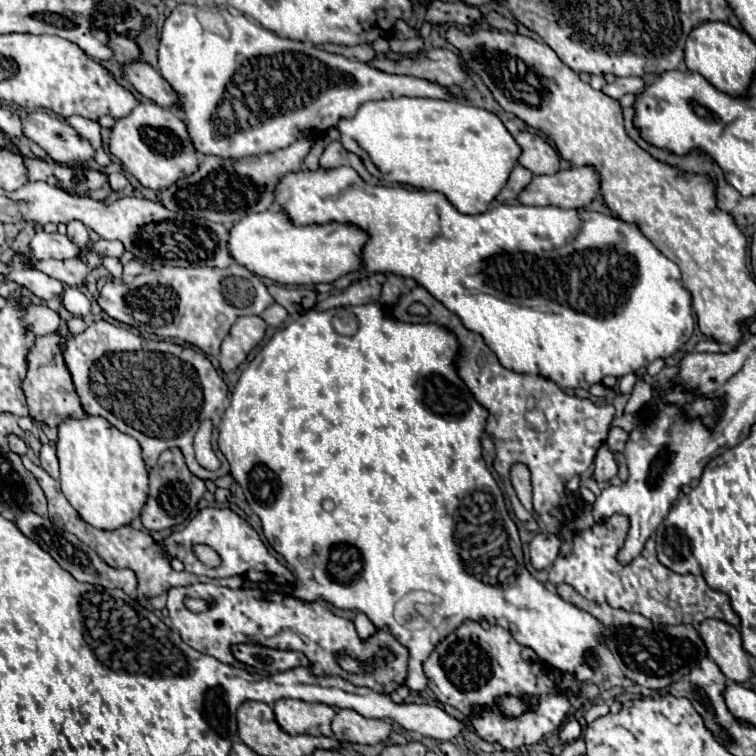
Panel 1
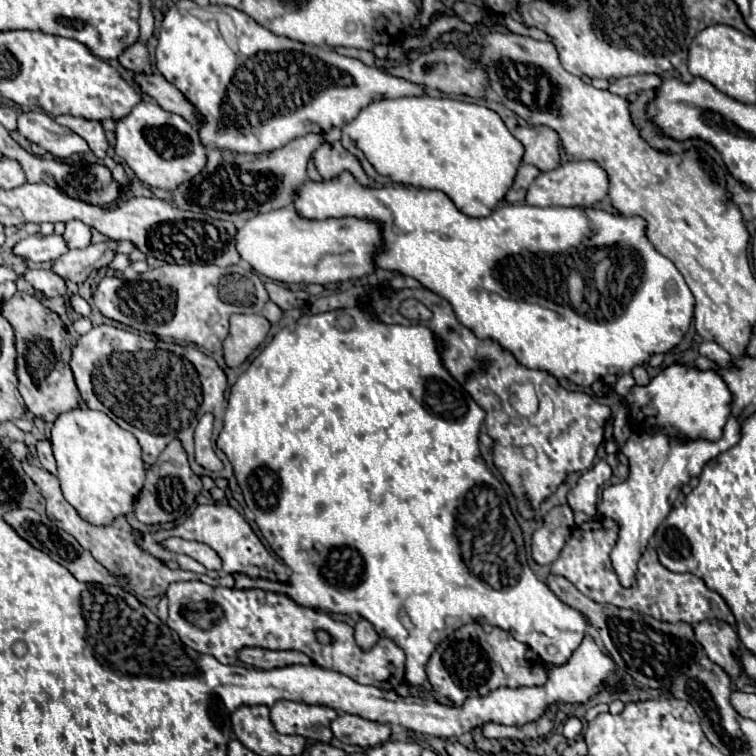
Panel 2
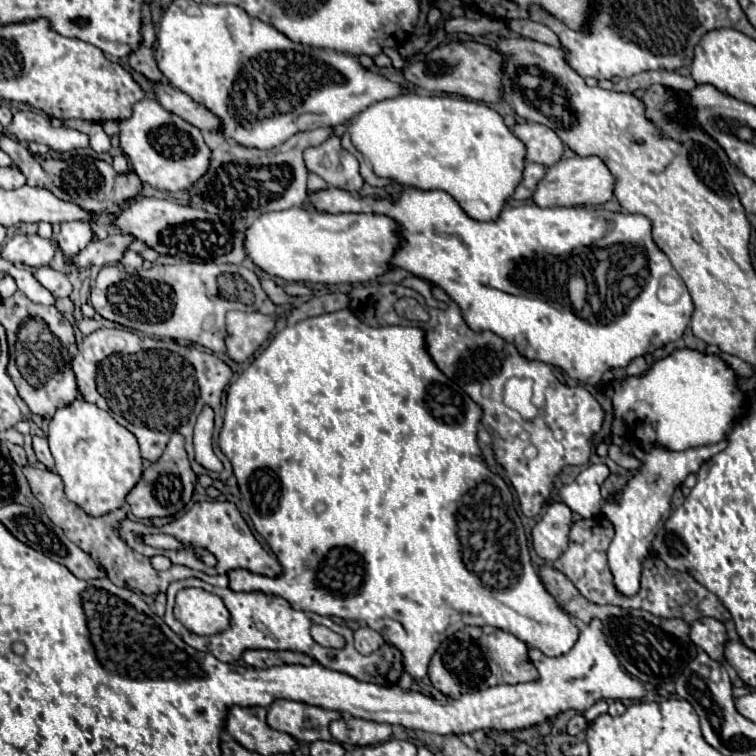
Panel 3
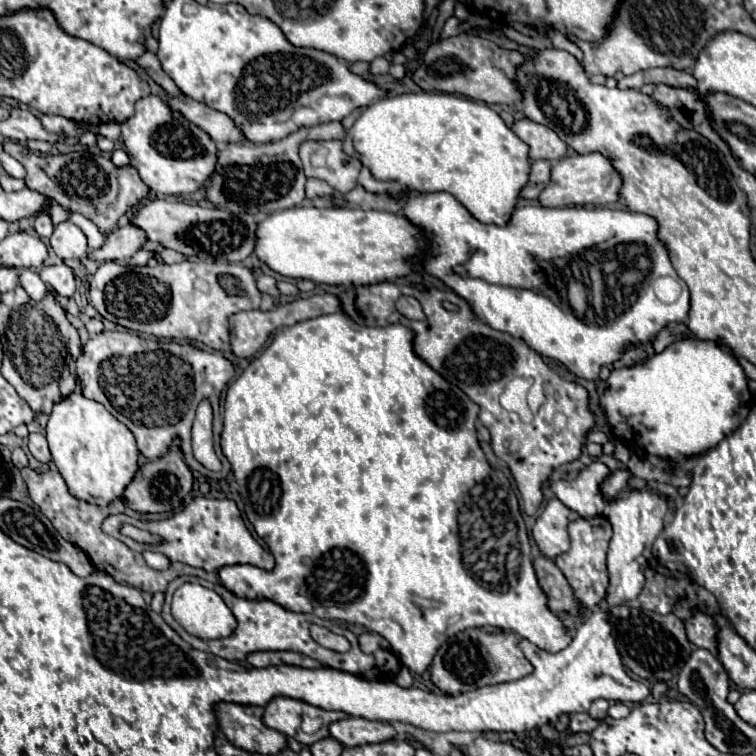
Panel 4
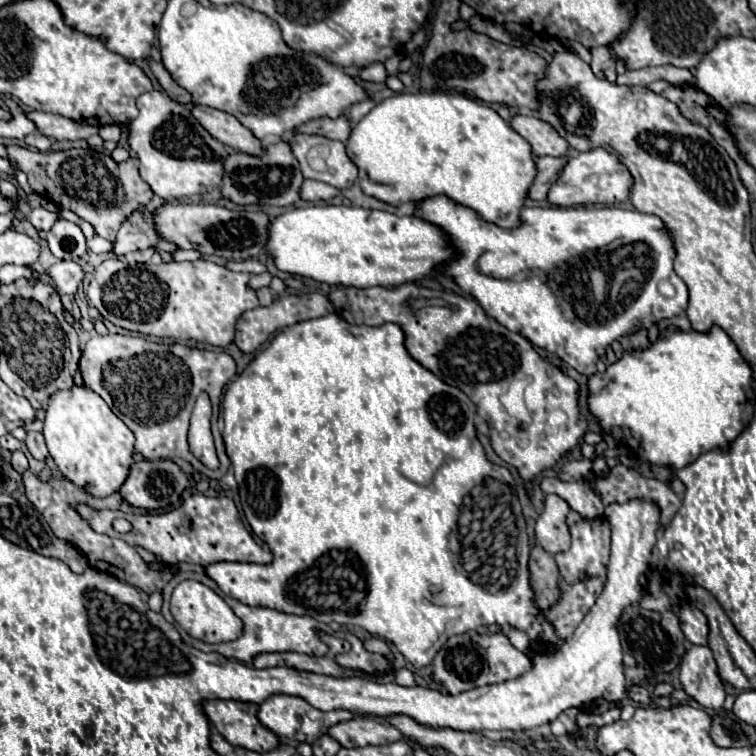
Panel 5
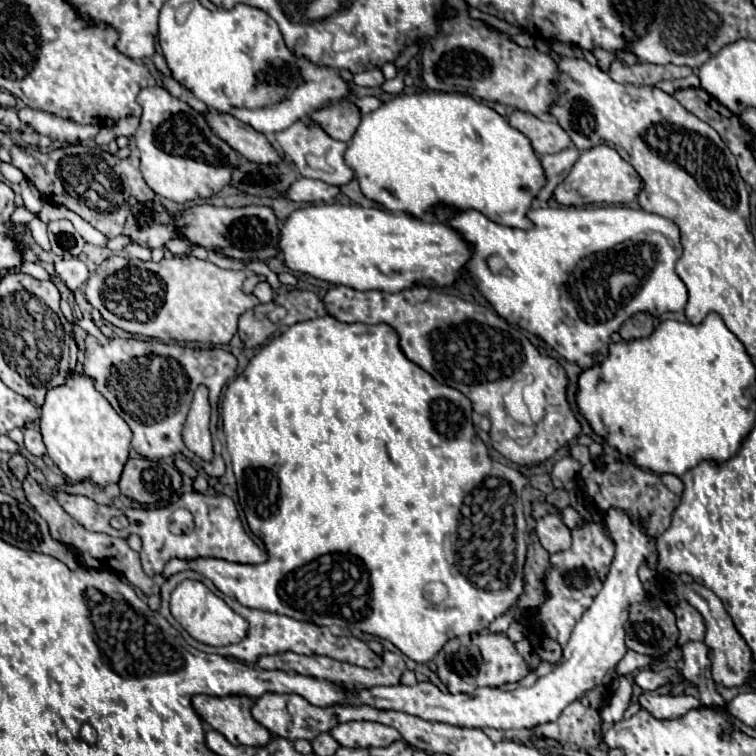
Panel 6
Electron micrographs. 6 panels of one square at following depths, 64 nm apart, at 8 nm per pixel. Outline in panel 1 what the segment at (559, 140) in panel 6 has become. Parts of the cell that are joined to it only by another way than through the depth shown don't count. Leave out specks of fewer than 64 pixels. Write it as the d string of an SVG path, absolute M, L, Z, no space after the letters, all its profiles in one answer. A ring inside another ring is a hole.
M524 130L514 134L514 140L522 148L522 156L518 162L524 168L532 170L534 174L554 174L560 170L560 156L556 148L550 142L546 142L540 134Z

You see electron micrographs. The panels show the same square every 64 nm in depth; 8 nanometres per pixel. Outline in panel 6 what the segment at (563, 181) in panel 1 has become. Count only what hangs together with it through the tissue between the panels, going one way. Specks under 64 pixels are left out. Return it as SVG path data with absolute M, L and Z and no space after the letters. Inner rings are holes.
M598 144L582 152L572 166L568 178L556 188L554 198L564 206L588 206L588 204L628 204L636 200L644 182L640 174L608 144Z

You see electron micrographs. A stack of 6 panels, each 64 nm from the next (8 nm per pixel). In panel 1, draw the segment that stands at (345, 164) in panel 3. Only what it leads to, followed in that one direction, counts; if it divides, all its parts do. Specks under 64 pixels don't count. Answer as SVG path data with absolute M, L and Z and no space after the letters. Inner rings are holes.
M330 142L328 148L324 148L322 156L320 156L320 168L328 170L328 168L340 168L340 166L350 166L354 168L360 178L368 184L372 184L372 176L368 174L368 170L364 168L364 164L360 162L360 158L348 150L344 150L344 146L340 142Z

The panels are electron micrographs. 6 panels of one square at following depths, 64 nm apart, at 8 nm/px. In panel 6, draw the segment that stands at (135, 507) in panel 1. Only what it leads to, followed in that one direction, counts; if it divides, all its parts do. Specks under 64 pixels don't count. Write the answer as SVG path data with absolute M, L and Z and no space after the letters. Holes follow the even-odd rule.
M68 372L68 380L60 388L50 388L46 392L44 406L40 408L40 432L46 454L72 482L92 480L106 486L120 480L128 460L132 432L108 400L94 388L90 376Z

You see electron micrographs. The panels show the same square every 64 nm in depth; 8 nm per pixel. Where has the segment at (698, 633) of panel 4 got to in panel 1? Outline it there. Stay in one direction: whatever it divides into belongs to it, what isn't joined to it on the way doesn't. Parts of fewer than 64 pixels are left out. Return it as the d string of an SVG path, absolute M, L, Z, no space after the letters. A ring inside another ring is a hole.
M704 620L698 632L708 648L708 656L720 666L728 680L744 682L750 678L752 668L748 654L742 650L740 632L734 626L722 620Z

